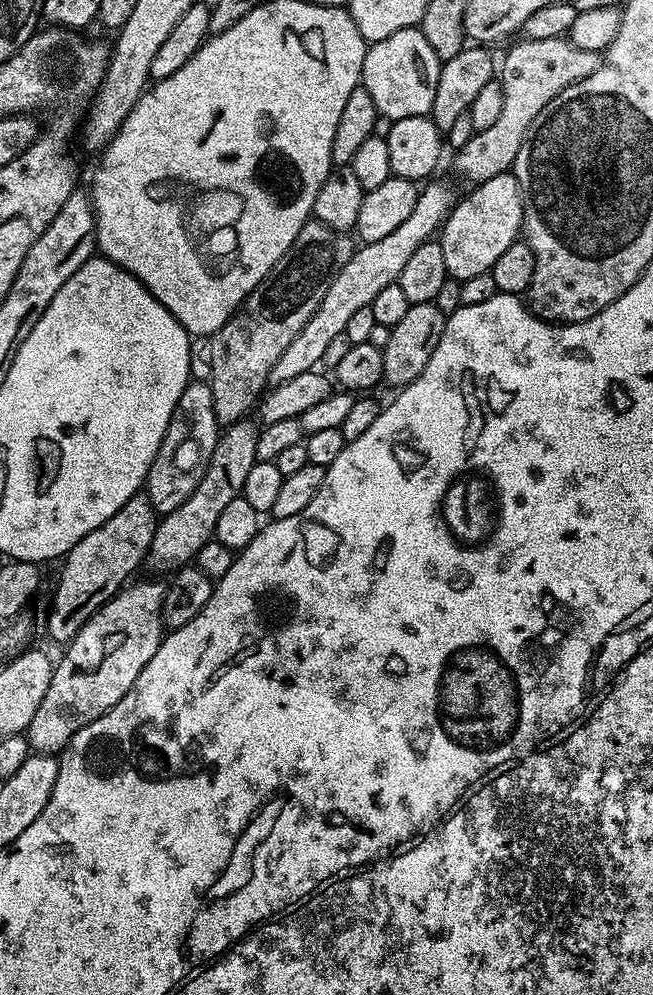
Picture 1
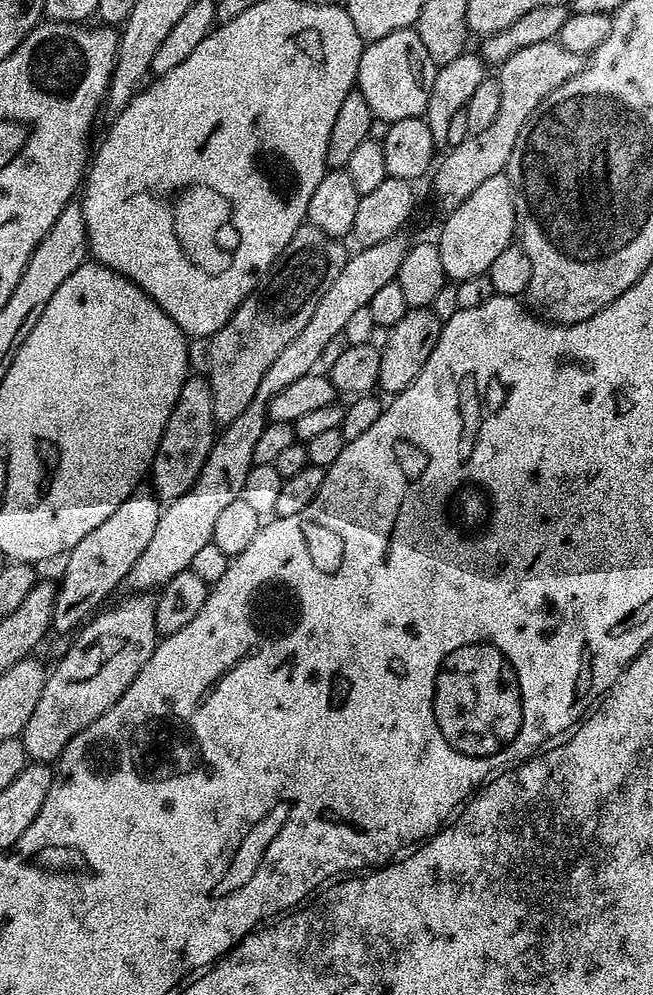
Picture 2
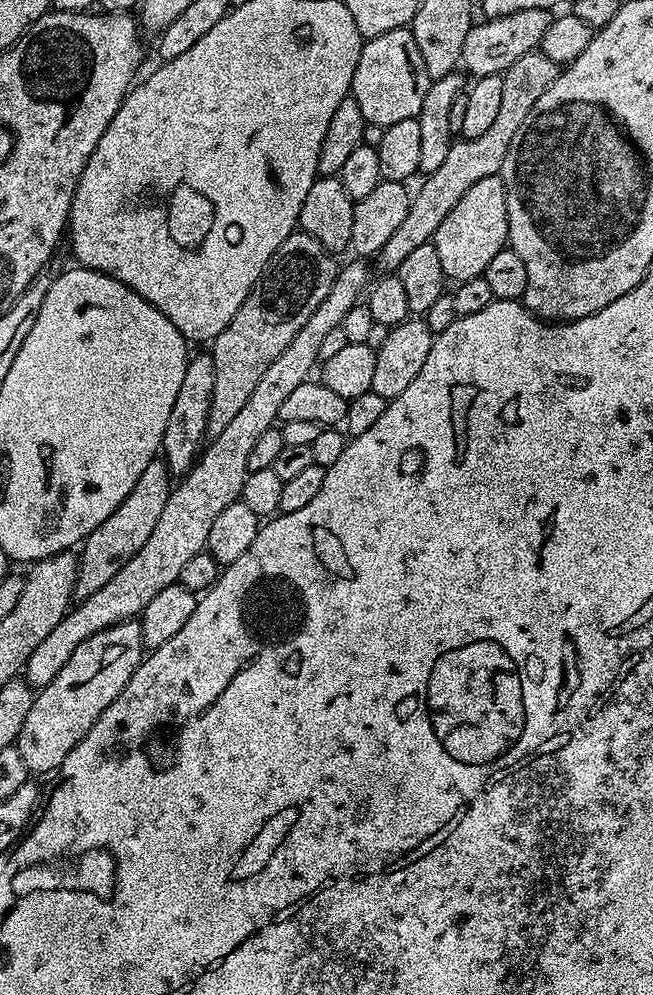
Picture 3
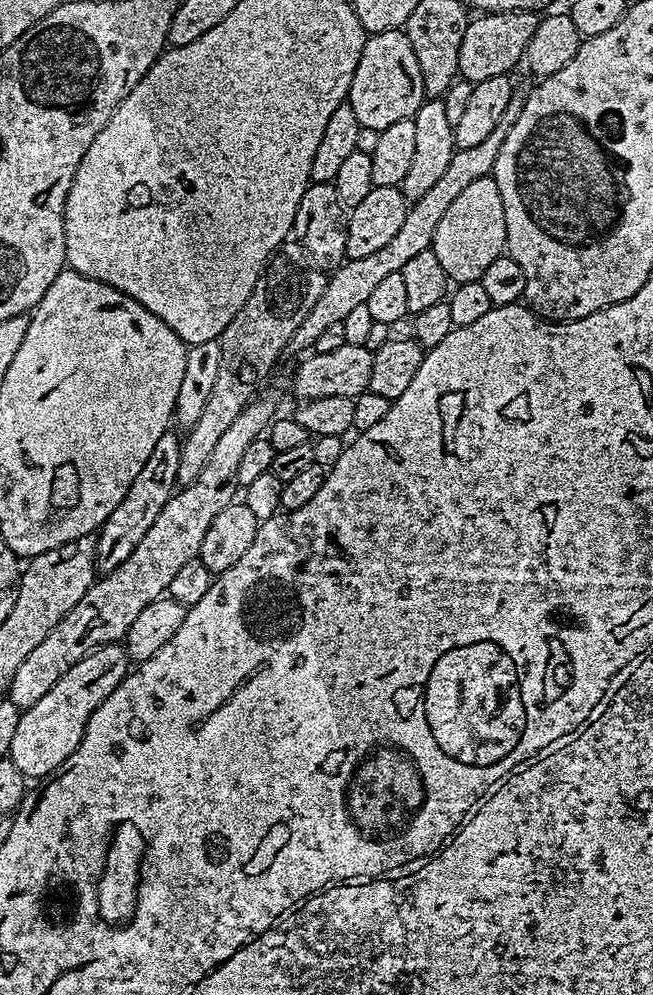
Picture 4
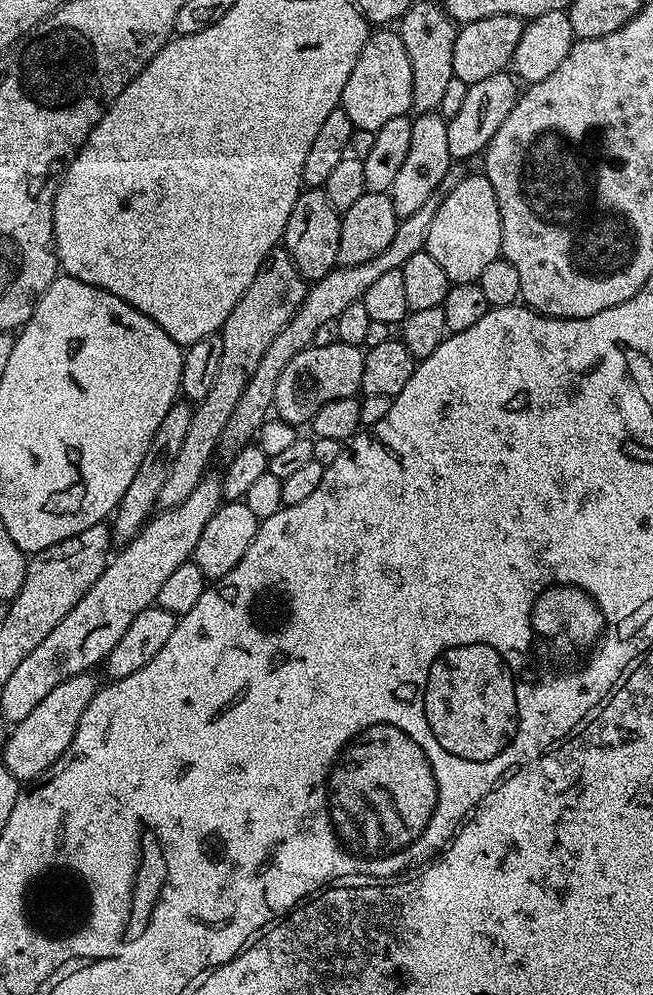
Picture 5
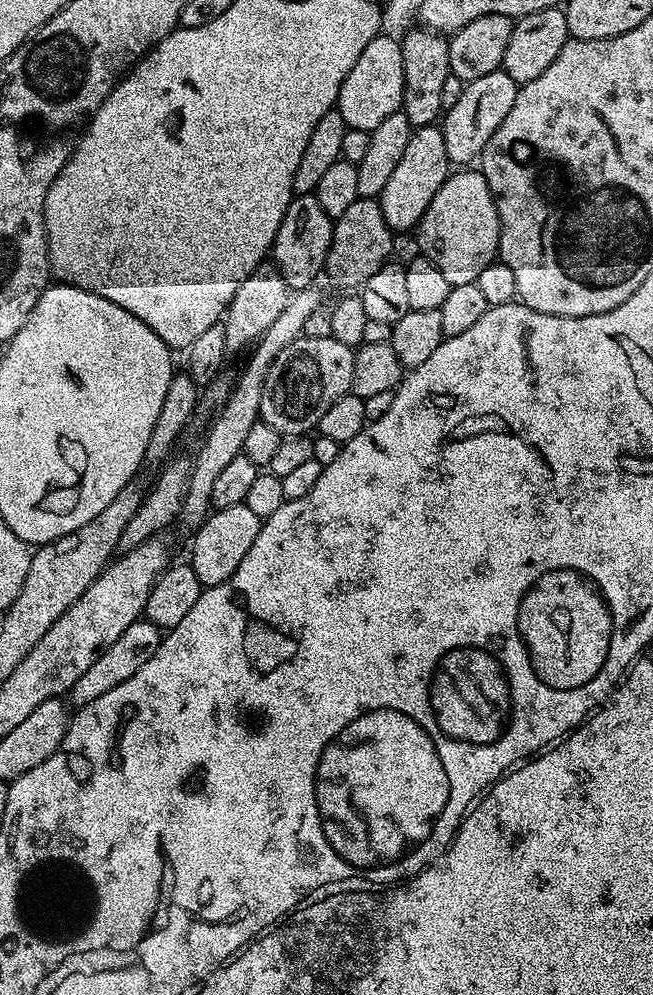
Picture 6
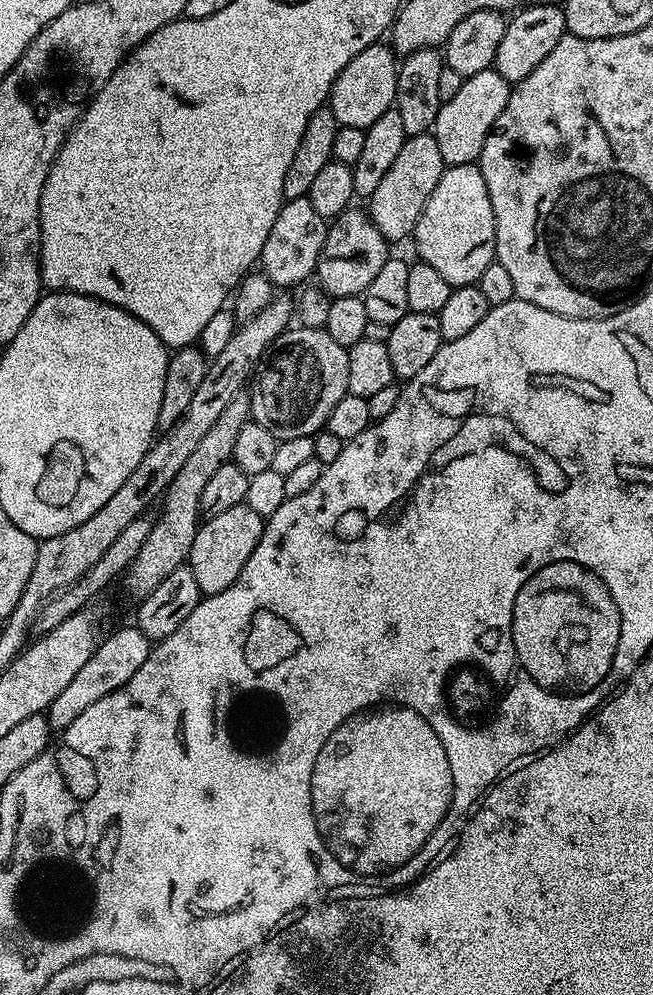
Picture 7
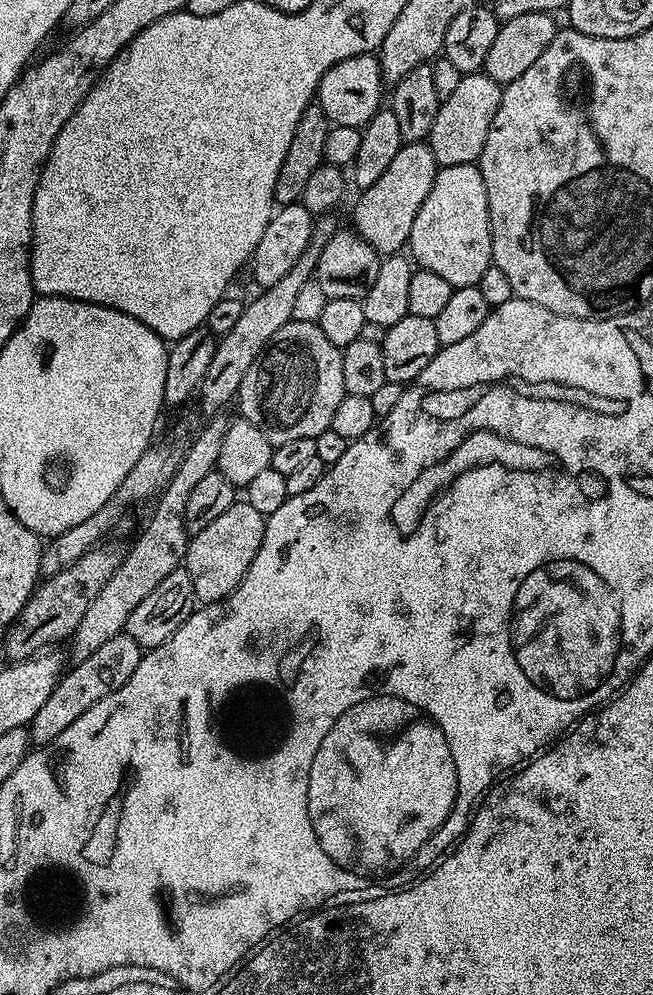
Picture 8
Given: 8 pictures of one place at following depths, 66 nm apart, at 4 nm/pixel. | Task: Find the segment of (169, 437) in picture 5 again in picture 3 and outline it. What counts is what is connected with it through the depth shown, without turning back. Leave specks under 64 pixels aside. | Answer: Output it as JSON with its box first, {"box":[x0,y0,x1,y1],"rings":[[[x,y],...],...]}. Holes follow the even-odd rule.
{"box":[76,459,173,601],"rings":[[[163,459],[152,460],[150,466],[142,470],[138,482],[134,482],[134,490],[126,494],[118,510],[114,510],[114,514],[110,514],[110,518],[106,518],[106,522],[97,526],[82,542],[78,552],[80,569],[76,575],[77,601],[90,598],[94,590],[102,590],[102,586],[106,586],[106,582],[110,582],[110,578],[114,578],[114,574],[118,574],[118,570],[122,570],[122,566],[126,566],[126,562],[130,562],[130,558],[134,558],[134,554],[146,546],[146,538],[150,538],[162,510],[166,510],[168,495],[173,487],[173,477]]]}

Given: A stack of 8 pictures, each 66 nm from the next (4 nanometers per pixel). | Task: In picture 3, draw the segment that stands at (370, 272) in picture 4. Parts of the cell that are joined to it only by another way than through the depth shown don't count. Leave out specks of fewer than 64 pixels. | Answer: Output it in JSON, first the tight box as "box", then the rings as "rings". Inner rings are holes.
{"box":[374,51,562,274],"rings":[[[542,51],[531,52],[514,66],[510,66],[502,73],[504,82],[502,86],[502,107],[498,110],[498,115],[494,117],[492,125],[483,134],[478,134],[478,138],[457,139],[450,146],[450,154],[446,154],[442,166],[438,170],[427,173],[423,177],[424,185],[420,189],[415,189],[410,210],[406,210],[406,219],[402,221],[402,226],[394,230],[394,235],[390,237],[390,242],[382,246],[382,250],[374,257],[377,273],[396,274],[399,273],[403,260],[412,253],[418,246],[426,246],[435,237],[438,226],[442,226],[442,218],[458,206],[458,198],[474,186],[482,178],[500,176],[504,163],[506,162],[506,150],[510,150],[510,142],[514,142],[514,134],[522,130],[522,122],[526,122],[526,114],[534,110],[534,102],[546,94],[546,90],[562,71],[561,65],[554,63]]]}

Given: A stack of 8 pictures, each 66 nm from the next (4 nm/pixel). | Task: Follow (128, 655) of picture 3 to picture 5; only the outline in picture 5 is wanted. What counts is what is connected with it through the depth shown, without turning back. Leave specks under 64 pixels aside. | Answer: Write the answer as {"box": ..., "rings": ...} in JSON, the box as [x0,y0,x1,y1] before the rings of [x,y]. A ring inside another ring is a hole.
{"box":[2,672,98,782],"rings":[[[83,672],[77,676],[71,676],[66,682],[54,686],[26,718],[22,718],[17,724],[11,725],[8,732],[8,741],[2,746],[4,760],[2,766],[14,774],[22,782],[36,782],[47,772],[48,767],[68,749],[74,734],[78,730],[78,722],[90,706],[90,702],[96,697],[98,683],[92,672]]]}

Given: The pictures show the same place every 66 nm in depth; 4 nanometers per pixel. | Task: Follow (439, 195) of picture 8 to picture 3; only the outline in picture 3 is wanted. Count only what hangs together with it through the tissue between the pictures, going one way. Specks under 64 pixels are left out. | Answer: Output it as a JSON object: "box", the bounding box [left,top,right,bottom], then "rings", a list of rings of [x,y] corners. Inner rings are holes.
{"box":[434,176,508,282],"rings":[[[500,176],[482,178],[458,198],[458,206],[442,218],[434,243],[442,270],[449,281],[459,282],[484,275],[486,266],[506,246],[508,238],[508,215],[506,214],[506,190]]]}

